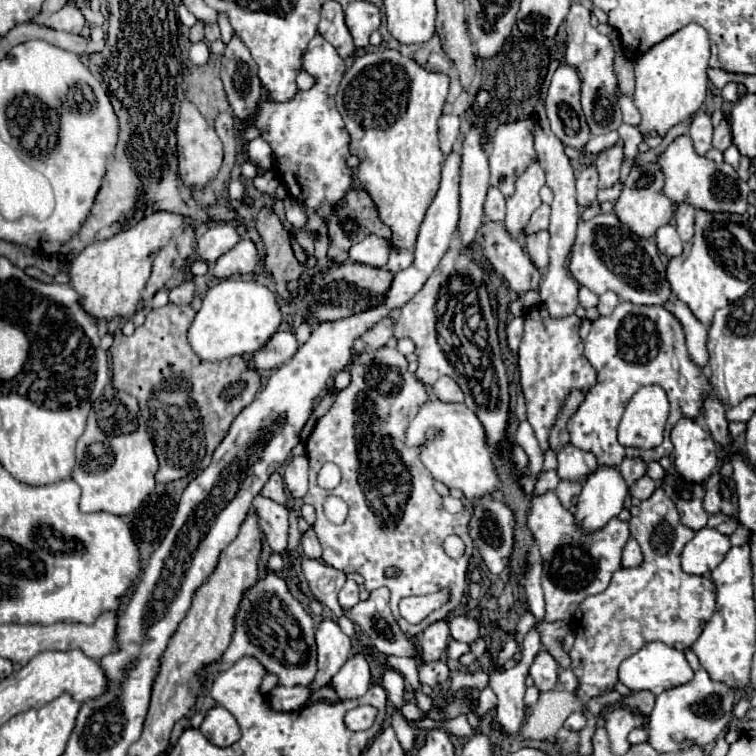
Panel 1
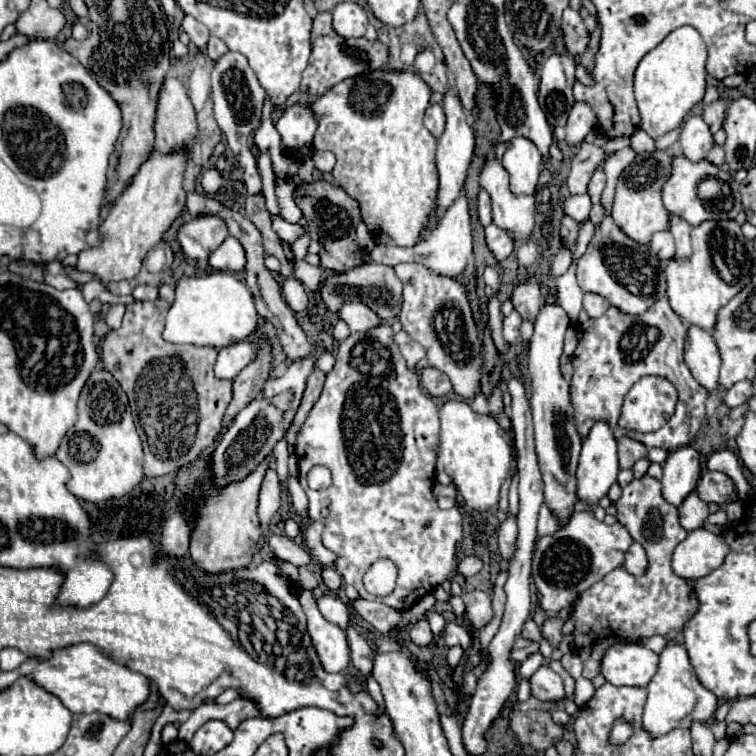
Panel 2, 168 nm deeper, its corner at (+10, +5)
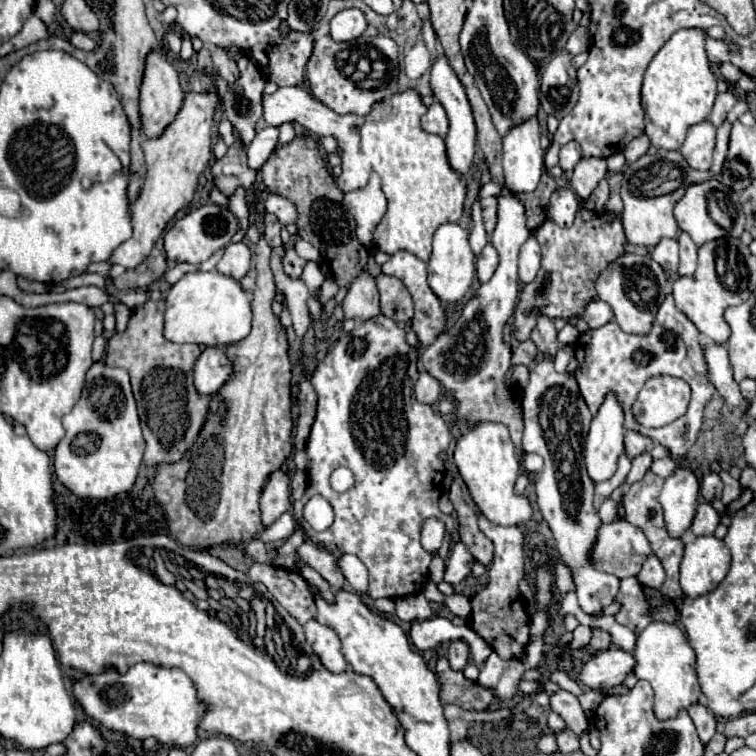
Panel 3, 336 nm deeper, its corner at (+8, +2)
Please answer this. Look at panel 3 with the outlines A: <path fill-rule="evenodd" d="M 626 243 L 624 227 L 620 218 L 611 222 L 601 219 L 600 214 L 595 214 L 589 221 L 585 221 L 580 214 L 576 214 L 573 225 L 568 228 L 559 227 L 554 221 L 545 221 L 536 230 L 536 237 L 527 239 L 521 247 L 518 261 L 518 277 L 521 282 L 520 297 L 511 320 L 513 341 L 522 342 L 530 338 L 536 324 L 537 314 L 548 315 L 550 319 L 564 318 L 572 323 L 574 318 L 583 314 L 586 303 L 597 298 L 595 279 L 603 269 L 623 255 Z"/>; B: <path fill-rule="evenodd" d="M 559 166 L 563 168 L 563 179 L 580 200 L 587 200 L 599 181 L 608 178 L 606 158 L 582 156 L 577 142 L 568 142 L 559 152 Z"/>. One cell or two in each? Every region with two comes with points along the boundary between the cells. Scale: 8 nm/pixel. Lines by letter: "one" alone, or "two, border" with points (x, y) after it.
A: two, border (536, 237), (541, 256), (539, 267), (534, 277), (521, 285)
B: two, border (582, 156), (574, 168), (566, 179)

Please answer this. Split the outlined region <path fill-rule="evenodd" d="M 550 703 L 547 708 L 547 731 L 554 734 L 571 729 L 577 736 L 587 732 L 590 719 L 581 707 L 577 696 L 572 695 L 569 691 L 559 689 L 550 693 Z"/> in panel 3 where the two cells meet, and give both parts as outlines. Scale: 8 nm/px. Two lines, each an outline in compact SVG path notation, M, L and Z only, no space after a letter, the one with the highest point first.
M559 689L550 693L550 699L547 711L561 716L566 724L566 729L571 729L577 736L587 732L590 719L586 717L577 696L567 690Z
M547 711L546 714L549 716L547 717L547 725L549 725L547 731L556 734L566 729L564 719L557 715L557 713Z

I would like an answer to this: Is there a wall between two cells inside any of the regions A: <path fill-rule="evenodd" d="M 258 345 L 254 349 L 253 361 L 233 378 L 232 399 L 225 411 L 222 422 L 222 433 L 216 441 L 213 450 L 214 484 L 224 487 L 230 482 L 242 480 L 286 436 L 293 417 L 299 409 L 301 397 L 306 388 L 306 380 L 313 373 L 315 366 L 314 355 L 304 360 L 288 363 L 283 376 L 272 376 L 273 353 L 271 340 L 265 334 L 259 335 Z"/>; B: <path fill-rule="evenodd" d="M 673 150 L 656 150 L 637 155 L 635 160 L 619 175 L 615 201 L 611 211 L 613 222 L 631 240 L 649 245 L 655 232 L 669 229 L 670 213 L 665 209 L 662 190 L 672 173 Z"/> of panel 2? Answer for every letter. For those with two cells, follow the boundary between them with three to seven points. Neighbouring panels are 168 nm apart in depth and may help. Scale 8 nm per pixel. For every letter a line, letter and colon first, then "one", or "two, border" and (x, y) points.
A: two, border (272, 377), (264, 384), (260, 392), (223, 428)
B: one

